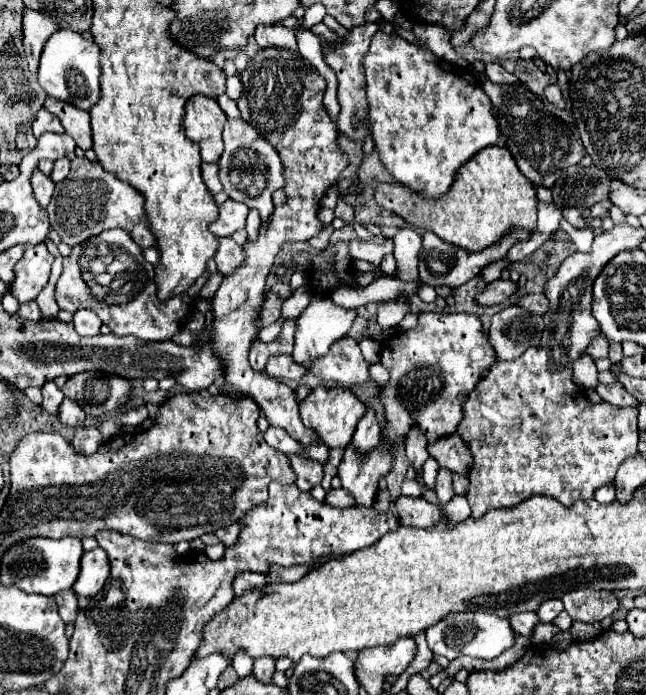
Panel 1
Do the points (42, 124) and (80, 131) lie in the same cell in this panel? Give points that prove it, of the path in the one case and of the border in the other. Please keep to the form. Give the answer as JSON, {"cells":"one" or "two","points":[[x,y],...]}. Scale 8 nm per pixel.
{"cells":"two","points":[[44,107],[49,112],[52,112],[55,116],[57,116],[57,118],[59,118],[60,123],[63,125],[64,133]]}

